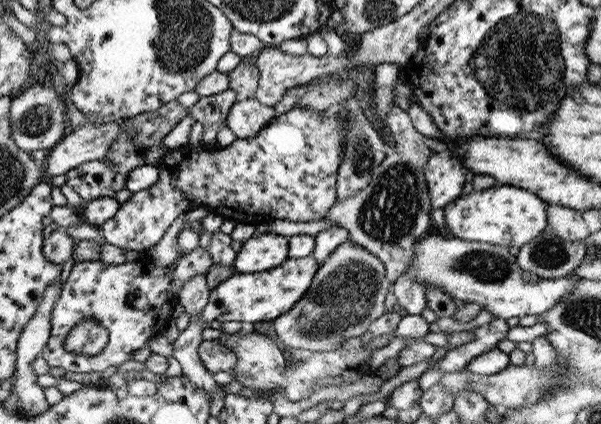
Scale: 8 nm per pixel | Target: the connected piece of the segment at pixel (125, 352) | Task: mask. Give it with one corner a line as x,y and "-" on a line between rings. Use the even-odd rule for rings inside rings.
200,246
190,251
180,249
179,253
179,258
176,258
167,266
157,266
147,257
122,262
120,265
105,264
100,260
79,261
78,264
74,264
52,306
48,339
45,341
44,349
41,349
40,358
44,359
50,368
59,367
64,369
65,372
70,371
70,373
98,373
108,369
108,367
117,368
124,361
132,360
134,351
144,347
150,337
164,331
166,323
172,318
173,309
178,305
178,291
184,283
192,279
197,273
207,271
213,263
207,249
-
87,317
97,321
107,331
106,345
99,351
100,353
96,353
92,357
68,353
69,351
65,350
63,346
64,338
77,323
87,319

